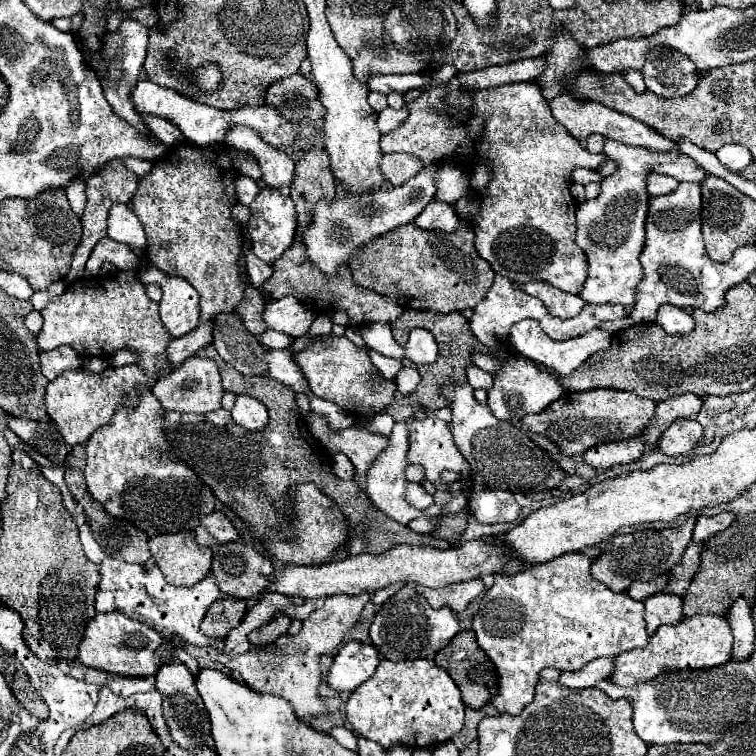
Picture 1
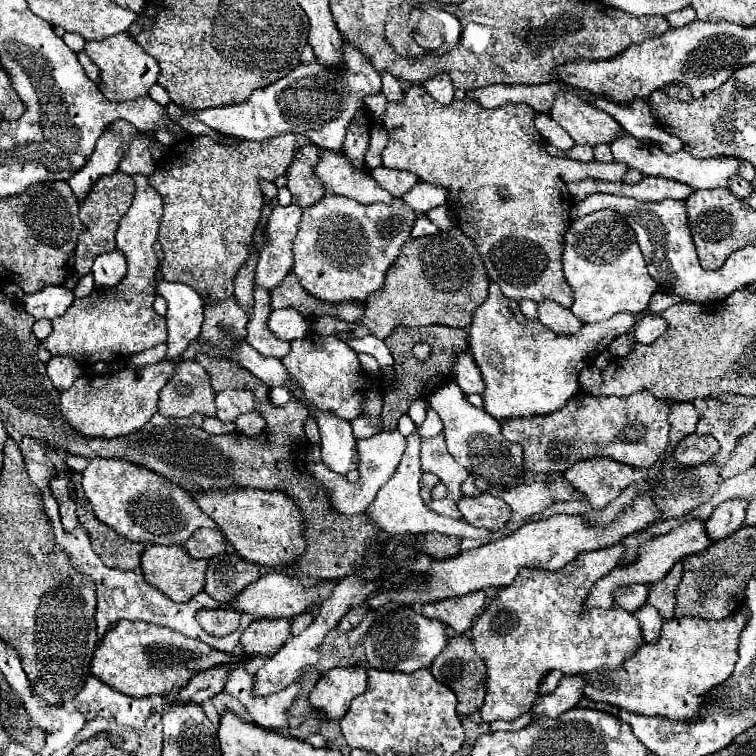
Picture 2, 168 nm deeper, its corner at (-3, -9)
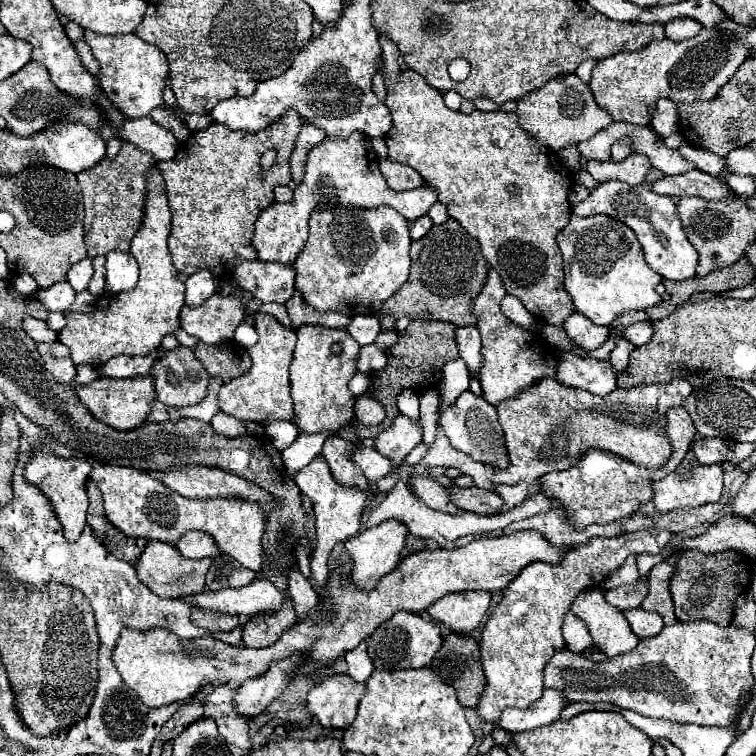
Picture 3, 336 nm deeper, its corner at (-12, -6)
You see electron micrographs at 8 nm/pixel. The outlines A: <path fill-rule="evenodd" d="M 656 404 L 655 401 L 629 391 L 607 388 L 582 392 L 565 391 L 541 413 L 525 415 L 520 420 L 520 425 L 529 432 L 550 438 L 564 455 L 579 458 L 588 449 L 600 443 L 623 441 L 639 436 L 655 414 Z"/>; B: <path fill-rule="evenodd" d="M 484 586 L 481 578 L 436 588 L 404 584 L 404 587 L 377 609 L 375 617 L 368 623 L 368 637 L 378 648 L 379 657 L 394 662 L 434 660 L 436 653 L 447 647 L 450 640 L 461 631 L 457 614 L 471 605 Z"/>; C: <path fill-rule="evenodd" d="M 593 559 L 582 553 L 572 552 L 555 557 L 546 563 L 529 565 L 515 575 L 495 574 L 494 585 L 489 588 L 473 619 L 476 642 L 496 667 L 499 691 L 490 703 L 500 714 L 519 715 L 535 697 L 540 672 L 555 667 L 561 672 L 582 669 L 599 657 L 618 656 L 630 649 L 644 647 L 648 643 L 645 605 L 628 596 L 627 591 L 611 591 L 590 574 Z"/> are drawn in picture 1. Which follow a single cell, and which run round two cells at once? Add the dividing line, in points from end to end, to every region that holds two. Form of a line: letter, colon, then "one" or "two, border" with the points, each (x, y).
A: one
B: two, border (414, 585), (414, 589), (434, 608), (447, 606), (457, 613)
C: one

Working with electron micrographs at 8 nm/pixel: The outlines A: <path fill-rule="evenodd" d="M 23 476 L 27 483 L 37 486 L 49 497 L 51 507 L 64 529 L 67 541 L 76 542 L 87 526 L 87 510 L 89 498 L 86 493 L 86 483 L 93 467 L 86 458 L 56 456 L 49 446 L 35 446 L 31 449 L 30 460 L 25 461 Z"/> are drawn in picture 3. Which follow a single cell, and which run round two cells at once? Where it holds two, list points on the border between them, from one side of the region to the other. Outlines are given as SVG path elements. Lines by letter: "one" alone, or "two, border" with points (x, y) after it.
A: one

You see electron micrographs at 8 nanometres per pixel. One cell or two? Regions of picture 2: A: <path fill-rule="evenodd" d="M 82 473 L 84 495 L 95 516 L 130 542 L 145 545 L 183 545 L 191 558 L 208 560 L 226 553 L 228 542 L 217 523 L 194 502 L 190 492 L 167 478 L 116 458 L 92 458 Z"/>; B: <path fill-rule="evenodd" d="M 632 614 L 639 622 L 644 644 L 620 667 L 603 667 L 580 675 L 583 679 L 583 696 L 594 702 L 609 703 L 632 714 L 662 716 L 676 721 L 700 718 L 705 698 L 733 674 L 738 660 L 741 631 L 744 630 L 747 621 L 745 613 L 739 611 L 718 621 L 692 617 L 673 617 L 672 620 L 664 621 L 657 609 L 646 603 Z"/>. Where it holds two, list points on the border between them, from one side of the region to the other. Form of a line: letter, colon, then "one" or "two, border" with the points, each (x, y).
A: two, border (217, 529), (201, 527), (181, 544)
B: two, border (664, 621), (660, 626), (658, 638), (654, 642), (644, 643)

